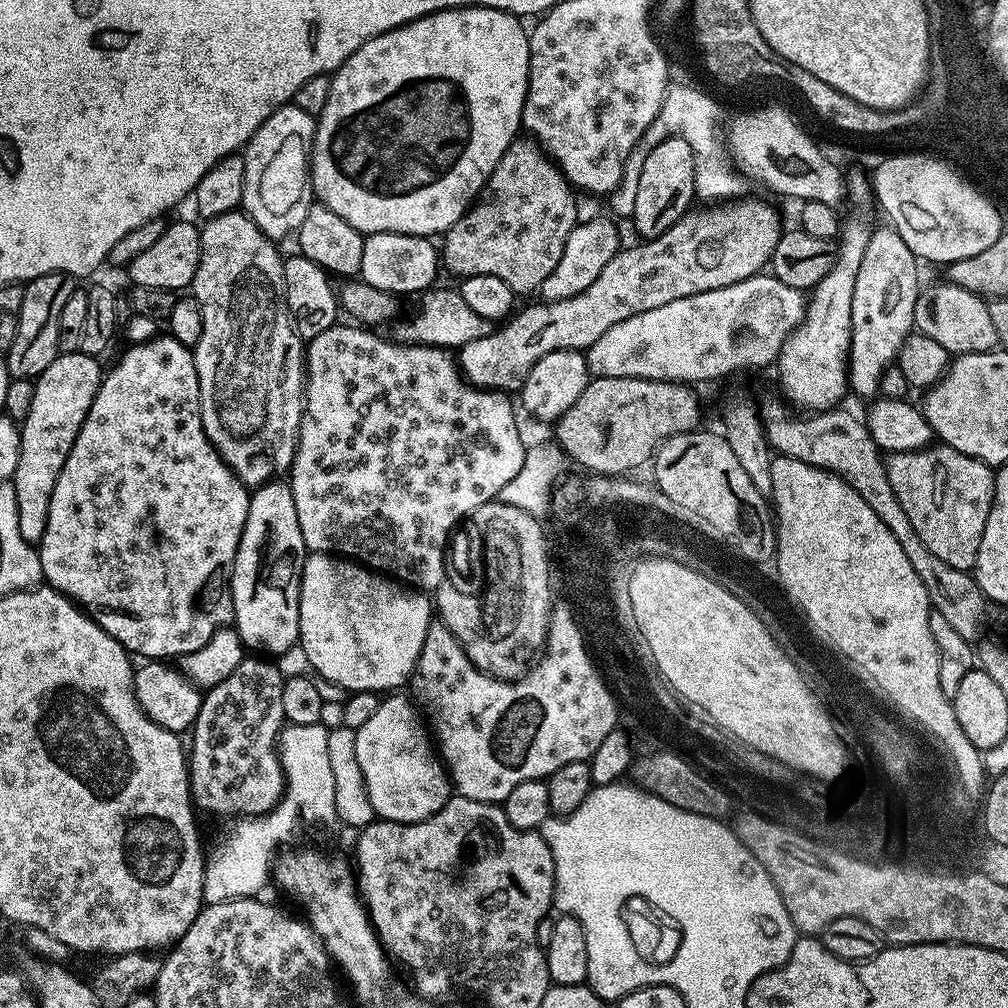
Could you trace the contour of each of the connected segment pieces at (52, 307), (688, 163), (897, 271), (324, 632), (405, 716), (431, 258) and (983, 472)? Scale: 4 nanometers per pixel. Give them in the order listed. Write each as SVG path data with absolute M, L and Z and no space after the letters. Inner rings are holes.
M64 272L40 275L25 285L22 309L19 310L18 333L4 360L13 379L35 379L59 355L58 323L61 322L67 299L77 290L75 277Z
M680 137L666 138L664 142L659 142L654 146L642 165L638 194L635 197L630 224L636 227L636 232L640 235L637 237L653 240L666 234L670 226L674 226L683 216L688 215L693 207L692 200L696 199L692 143Z
M891 226L873 227L870 242L866 242L866 254L862 266L858 266L858 278L854 281L854 298L852 299L852 345L848 351L848 383L853 393L872 398L879 393L880 379L887 368L897 363L900 347L904 339L914 328L914 306L922 291L920 272L916 269L918 258L902 242L895 228Z
M314 552L304 557L304 569L302 570L302 586L300 587L300 639L298 644L310 658L310 666L317 677L336 683L348 694L353 692L374 692L377 694L388 694L393 690L409 683L413 672L416 671L416 663L422 654L422 642L426 642L426 630L434 622L434 604L428 600L423 591L411 586L405 586L395 579L389 578L351 558L341 558L336 554L326 552Z
M388 694L381 699L378 710L374 710L365 724L355 729L357 738L358 765L361 766L362 778L373 804L375 815L381 820L393 820L409 824L425 820L432 816L450 799L450 777L437 753L434 740L418 711L417 705L407 695Z
M369 232L365 235L362 246L362 270L359 279L370 286L378 286L378 290L386 290L393 294L401 294L400 292L423 294L437 283L436 271L441 271L442 268L437 245L435 248L432 243L433 241L426 236L411 236L401 232Z
M929 446L920 448L917 452L891 453L886 460L886 474L890 478L890 486L893 488L894 494L898 494L898 502L902 502L902 510L906 510L906 518L910 518L914 530L918 530L918 538L922 538L922 542L926 542L926 550L930 550L930 554L935 554L937 558L942 558L942 562L947 562L949 566L971 573L978 562L978 546L982 546L982 530L986 530L986 518L990 518L992 499L996 493L996 478L993 469L989 465L983 464L981 460L970 458L953 448Z

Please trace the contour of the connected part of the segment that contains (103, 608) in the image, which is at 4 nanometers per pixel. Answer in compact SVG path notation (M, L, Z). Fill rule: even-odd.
M158 334L152 340L147 340L141 344L132 344L128 346L120 361L113 366L112 369L103 373L100 389L94 398L94 402L90 406L90 410L84 419L82 430L78 430L74 446L70 450L70 454L66 458L66 462L62 466L62 474L58 474L58 482L54 482L54 494L50 494L50 510L46 518L46 530L42 534L38 551L42 558L42 570L44 571L44 580L47 587L56 588L64 596L68 596L71 600L76 601L81 608L87 612L88 616L94 622L98 622L98 626L102 626L102 630L106 630L106 634L110 634L110 638L114 638L122 647L128 649L129 653L135 654L140 658L179 658L188 656L194 650L202 650L202 646L206 646L206 642L210 642L210 638L218 631L218 629L233 623L232 618L232 563L238 554L238 542L242 538L242 530L246 522L246 514L248 513L248 498L250 492L242 481L232 473L230 466L218 454L218 450L210 442L210 438L206 434L206 430L202 426L202 414L200 413L200 391L198 390L198 370L196 369L196 358L193 349L187 348L182 342L178 342L171 334Z

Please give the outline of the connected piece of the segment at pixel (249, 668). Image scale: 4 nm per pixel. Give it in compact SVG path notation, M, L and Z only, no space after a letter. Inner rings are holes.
M245 658L230 678L203 693L198 718L190 729L190 759L188 783L192 789L192 803L201 813L237 812L240 818L264 816L279 804L284 796L284 771L277 748L280 730L286 721L282 714L282 686L285 678L277 665L268 658Z

